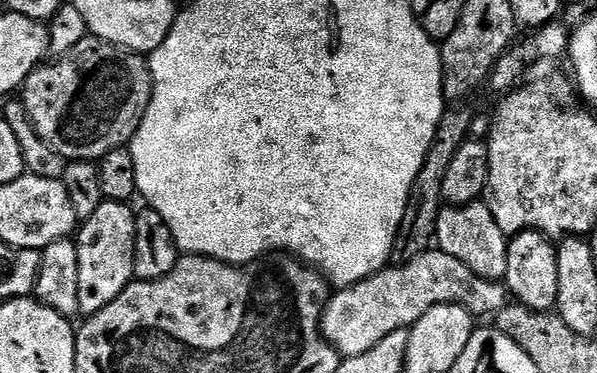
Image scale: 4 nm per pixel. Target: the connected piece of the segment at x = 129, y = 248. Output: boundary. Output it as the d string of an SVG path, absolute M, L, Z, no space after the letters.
M105 201L77 229L77 303L84 318L92 317L101 307L109 307L121 291L135 280L133 239L136 210L121 201Z

